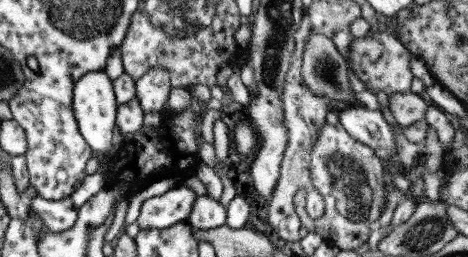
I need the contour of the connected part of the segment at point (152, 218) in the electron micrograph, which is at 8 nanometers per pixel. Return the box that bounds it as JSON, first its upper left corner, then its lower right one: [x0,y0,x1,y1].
[136,183,196,230]

